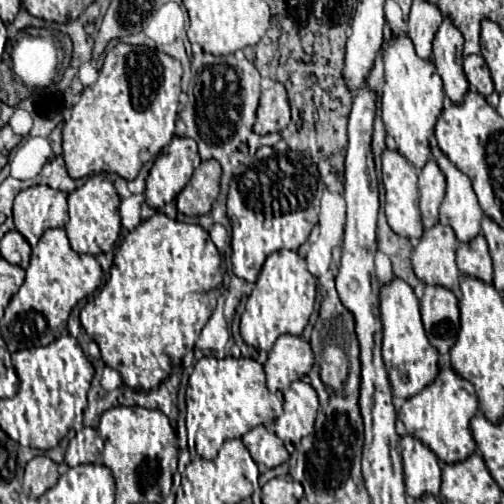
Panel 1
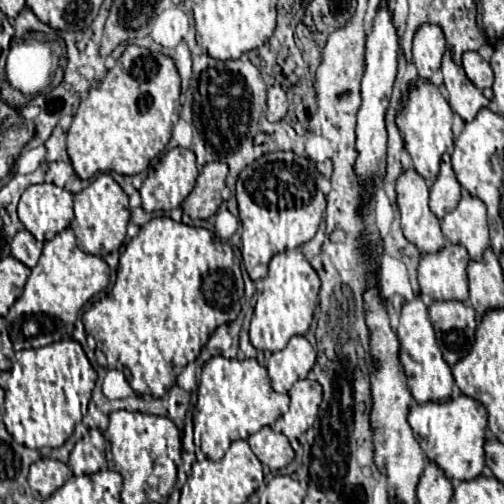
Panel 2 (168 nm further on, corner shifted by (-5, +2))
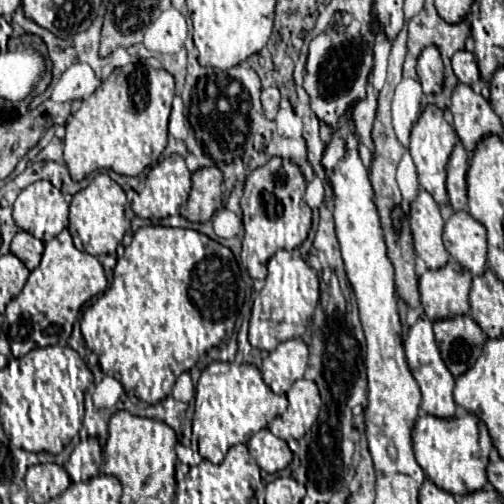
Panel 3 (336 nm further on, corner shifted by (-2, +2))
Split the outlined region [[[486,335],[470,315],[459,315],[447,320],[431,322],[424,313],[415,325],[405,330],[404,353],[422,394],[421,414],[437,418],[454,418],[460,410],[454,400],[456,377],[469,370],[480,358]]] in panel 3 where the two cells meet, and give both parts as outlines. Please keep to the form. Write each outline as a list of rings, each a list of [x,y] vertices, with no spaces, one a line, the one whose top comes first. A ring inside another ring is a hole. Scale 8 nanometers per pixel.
[[[424,313],[418,318],[415,325],[405,330],[404,353],[409,365],[409,370],[413,374],[422,394],[420,404],[421,414],[436,415],[437,418],[454,418],[460,410],[454,400],[455,379],[449,372],[446,362],[443,362],[436,338],[433,332],[433,324]]]
[[[470,315],[436,320],[433,332],[441,358],[453,377],[461,376],[477,362],[487,339]]]

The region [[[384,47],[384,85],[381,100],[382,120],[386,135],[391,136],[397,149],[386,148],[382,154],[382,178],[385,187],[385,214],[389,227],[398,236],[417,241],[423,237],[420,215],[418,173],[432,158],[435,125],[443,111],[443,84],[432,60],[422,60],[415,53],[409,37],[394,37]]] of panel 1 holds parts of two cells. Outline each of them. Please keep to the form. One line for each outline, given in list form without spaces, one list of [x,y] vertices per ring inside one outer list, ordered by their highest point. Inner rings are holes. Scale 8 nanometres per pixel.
[[[394,37],[384,47],[384,85],[381,100],[382,120],[386,135],[397,144],[398,152],[416,170],[424,168],[432,158],[431,145],[435,142],[435,125],[443,111],[443,84],[432,60],[422,60],[415,53],[409,37]]]
[[[386,148],[382,154],[382,178],[385,187],[385,214],[389,227],[398,236],[407,237],[409,241],[417,241],[423,237],[424,227],[420,215],[420,195],[418,173],[413,165],[398,150]]]

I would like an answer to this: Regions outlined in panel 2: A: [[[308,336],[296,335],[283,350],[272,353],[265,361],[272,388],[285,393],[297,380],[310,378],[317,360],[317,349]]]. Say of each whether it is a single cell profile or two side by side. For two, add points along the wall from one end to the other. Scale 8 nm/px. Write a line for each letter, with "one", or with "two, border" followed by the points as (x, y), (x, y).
A: one

